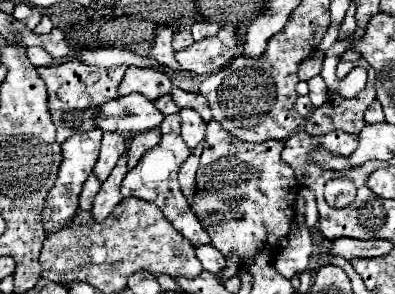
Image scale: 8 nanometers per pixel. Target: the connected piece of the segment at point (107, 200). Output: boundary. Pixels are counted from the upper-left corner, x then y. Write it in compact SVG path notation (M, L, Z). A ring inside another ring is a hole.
M122 156L116 162L116 166L114 166L112 174L108 176L108 180L102 182L102 188L100 188L100 192L96 194L96 198L92 202L92 218L94 218L94 222L102 222L114 210L114 206L122 200L122 196L120 196L120 182L122 182L126 172L128 172L126 158Z

